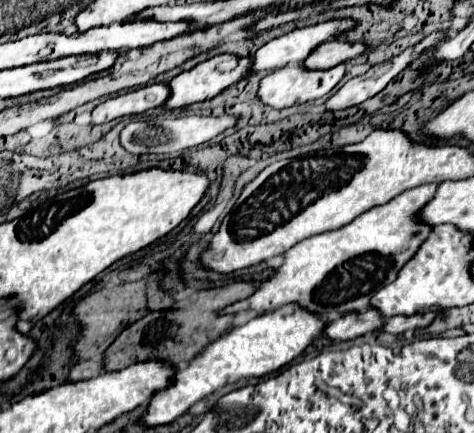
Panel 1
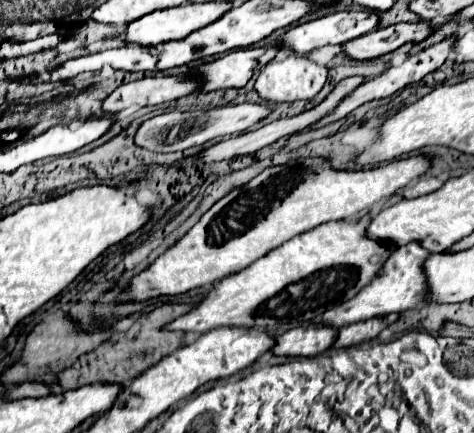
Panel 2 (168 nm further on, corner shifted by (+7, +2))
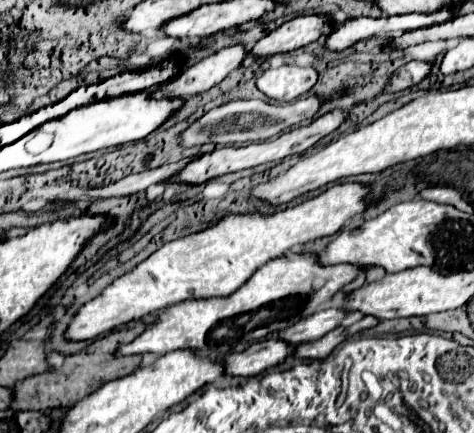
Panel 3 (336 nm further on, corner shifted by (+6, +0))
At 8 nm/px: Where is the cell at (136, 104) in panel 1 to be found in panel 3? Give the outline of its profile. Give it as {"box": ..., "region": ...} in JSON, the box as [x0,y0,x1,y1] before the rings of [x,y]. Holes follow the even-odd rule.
{"box":[149,45,247,97],"region":[[[241,45],[221,49],[207,59],[199,61],[197,65],[185,69],[177,77],[165,81],[163,85],[149,87],[153,97],[193,97],[199,93],[209,91],[211,87],[219,85],[233,69],[237,69],[247,55],[247,49]]]}

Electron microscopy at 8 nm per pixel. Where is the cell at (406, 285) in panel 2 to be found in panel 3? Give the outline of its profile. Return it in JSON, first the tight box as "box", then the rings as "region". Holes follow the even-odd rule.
{"box":[279,307,349,345],"region":[[[329,307],[325,311],[319,311],[311,317],[301,319],[299,323],[291,325],[289,329],[285,329],[279,337],[285,339],[287,343],[299,345],[299,343],[307,343],[307,341],[317,341],[321,339],[325,333],[333,331],[337,325],[341,325],[341,321],[347,317],[349,313],[341,307]]]}

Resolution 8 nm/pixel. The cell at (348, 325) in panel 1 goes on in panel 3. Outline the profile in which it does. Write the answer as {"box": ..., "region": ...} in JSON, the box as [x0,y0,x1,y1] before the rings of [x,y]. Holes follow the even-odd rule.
{"box":[225,339,297,375],"region":[[[265,339],[253,343],[241,353],[231,353],[225,357],[227,375],[257,375],[265,369],[281,365],[285,359],[293,357],[297,345],[285,345],[281,339]]]}

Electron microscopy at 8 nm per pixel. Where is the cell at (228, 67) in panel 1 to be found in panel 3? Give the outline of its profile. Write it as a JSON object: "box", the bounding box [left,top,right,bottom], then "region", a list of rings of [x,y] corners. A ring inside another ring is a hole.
{"box":[247,15,331,59],"region":[[[305,15],[283,23],[279,29],[271,31],[267,37],[257,41],[257,45],[247,53],[247,57],[267,59],[277,53],[289,53],[299,49],[331,31],[329,17],[323,15]]]}

